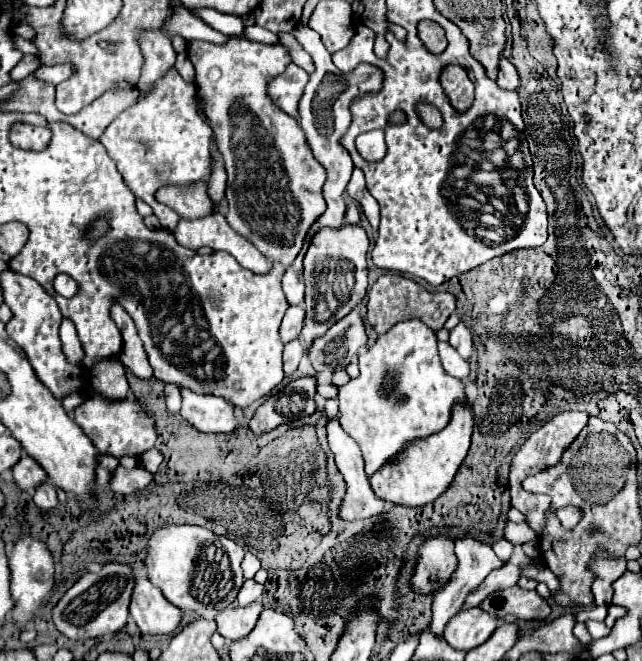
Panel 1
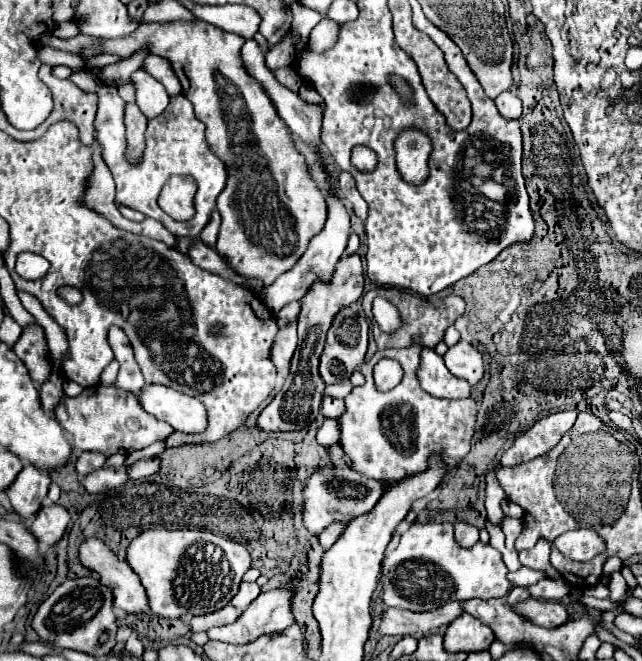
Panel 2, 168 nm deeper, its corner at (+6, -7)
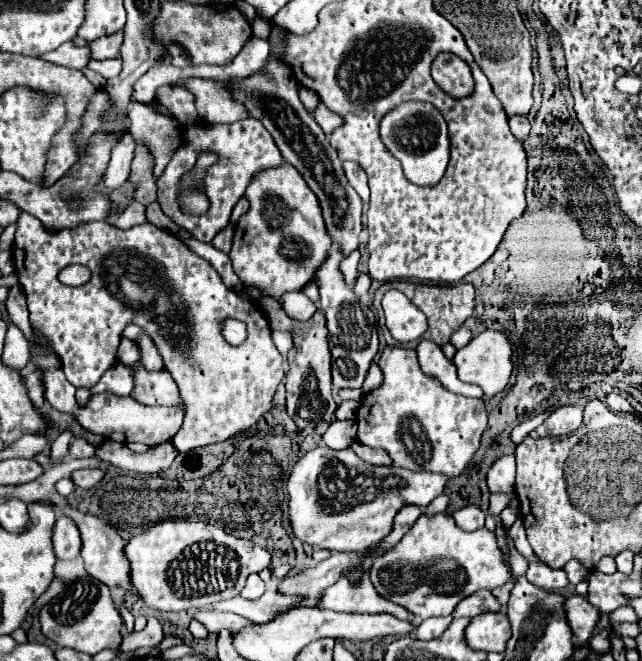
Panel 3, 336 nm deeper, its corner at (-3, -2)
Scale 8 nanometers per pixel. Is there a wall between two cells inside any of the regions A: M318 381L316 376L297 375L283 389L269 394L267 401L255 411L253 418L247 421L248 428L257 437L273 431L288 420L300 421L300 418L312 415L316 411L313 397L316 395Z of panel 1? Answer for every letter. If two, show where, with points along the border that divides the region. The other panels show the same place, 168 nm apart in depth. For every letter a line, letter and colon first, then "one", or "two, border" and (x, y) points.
A: one

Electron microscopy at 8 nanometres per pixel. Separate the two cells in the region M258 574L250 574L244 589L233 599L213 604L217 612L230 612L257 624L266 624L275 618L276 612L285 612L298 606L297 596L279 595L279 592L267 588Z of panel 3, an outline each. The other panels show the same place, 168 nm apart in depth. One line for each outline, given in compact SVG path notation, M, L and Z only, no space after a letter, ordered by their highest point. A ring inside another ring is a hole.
M250 574L247 578L244 589L239 594L243 599L255 600L262 597L266 590L266 584L258 574Z
M267 588L259 599L249 600L236 596L213 604L212 609L217 612L234 613L257 624L266 624L276 617L276 612L285 612L298 606L299 602L297 596L279 595L276 590Z

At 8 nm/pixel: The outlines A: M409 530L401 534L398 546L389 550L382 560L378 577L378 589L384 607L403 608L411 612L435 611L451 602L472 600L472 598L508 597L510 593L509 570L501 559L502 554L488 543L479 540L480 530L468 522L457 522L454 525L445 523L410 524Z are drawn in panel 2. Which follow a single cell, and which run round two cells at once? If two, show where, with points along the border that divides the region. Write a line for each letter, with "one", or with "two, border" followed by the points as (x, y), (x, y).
A: two, border (454, 525), (453, 536), (458, 544), (470, 546), (478, 541)

